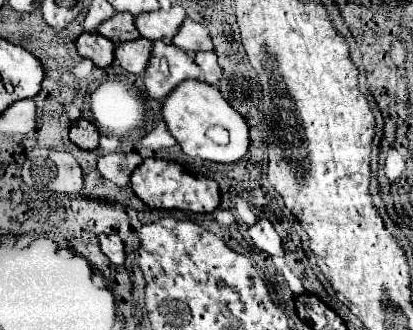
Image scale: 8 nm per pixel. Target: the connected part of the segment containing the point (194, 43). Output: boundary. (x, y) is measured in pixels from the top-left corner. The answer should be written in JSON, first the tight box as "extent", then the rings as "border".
{"extent":[173,18,213,54],"border":[[[185,18],[183,24],[179,26],[177,34],[173,36],[173,44],[179,46],[181,50],[185,50],[187,54],[193,54],[199,50],[213,50],[209,32],[201,24],[197,24],[189,18]]]}

